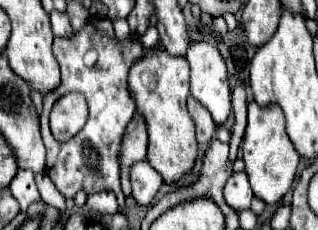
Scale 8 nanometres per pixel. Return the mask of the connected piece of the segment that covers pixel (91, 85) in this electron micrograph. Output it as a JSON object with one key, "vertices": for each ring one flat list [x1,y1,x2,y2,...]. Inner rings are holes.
{"vertices":[[90,18,82,30,74,32,70,38,54,38,53,53,60,64,62,80,60,86,50,90,50,94,44,94,44,106,40,114,42,124,42,138,48,150,46,160,46,174,54,182,54,186,66,196,72,198,76,192,94,194,100,190,112,190,118,198,120,210,124,210,124,192,120,188,120,166,118,166,118,154,120,154,120,140,124,134,126,124,134,116,134,102,128,92,128,70,130,66,144,54,142,44,136,36,130,36,124,44,116,42,112,20,108,18],[96,52,96,62,92,66,86,64,86,54],[68,92,80,92,86,96,88,102,88,120,86,126,70,140,58,142,52,136,50,130,50,110,56,100,60,100]]}

